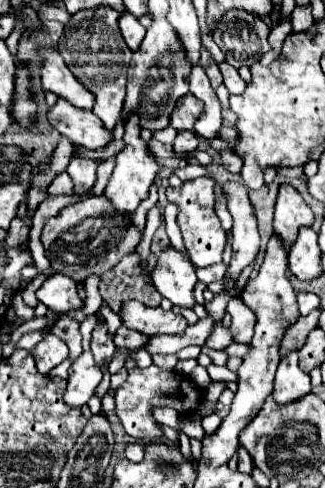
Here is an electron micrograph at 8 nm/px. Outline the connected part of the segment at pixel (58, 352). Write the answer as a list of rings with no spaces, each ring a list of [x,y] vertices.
[[[51,332],[45,334],[45,338],[31,350],[33,358],[35,358],[35,366],[41,374],[49,374],[51,368],[59,366],[63,360],[67,360],[69,348],[63,340],[57,340],[57,336],[53,336]]]

